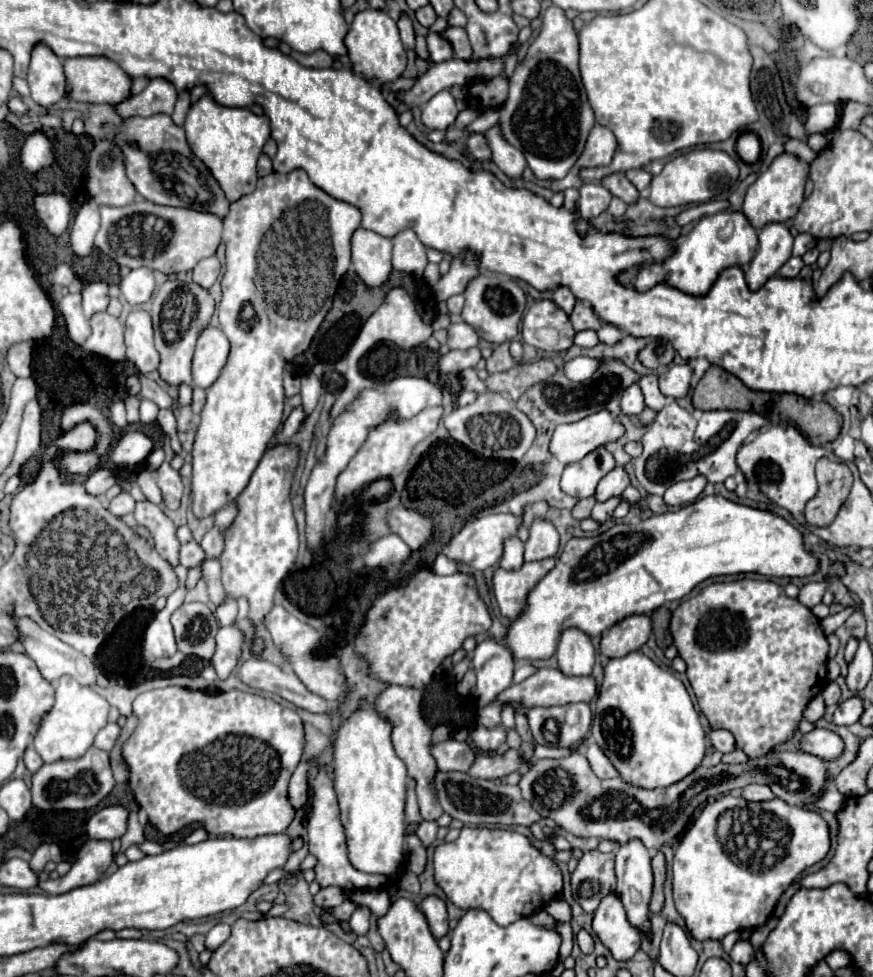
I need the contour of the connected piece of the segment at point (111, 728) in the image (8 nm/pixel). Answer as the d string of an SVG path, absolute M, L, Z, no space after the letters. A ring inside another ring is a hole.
M106 724L106 726L98 732L98 736L96 736L96 740L94 740L94 746L100 748L100 750L110 752L110 750L114 748L118 736L120 736L120 726L118 726L118 724Z

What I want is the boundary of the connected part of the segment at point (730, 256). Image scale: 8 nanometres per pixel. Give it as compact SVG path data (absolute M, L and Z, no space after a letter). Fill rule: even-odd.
M740 210L716 212L712 216L704 216L682 242L676 242L676 252L668 260L664 260L662 264L650 264L650 266L638 270L636 280L634 280L634 288L638 292L646 292L654 284L664 282L664 284L670 284L670 286L686 292L686 294L700 296L700 294L706 294L710 290L716 276L724 268L728 268L732 264L746 266L754 258L756 248L758 248L758 232ZM728 222L734 224L734 232L730 238L720 238L718 232Z

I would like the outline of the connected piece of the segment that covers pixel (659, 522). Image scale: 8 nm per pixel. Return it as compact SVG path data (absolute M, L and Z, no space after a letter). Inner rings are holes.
M704 496L678 510L650 516L638 526L618 522L600 536L568 540L556 566L528 594L526 610L508 628L504 642L508 644L516 660L550 658L556 652L558 640L566 628L576 626L588 636L600 636L606 628L624 620L626 616L650 614L666 600L672 602L684 598L706 578L742 572L756 572L762 576L778 578L802 578L812 576L814 572L818 572L818 568L820 560L810 550L806 550L802 532L794 528L786 518L768 510L730 502L724 496Z

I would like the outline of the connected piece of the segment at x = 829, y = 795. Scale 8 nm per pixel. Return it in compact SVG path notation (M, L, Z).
M826 786L824 790L824 796L820 800L814 802L814 806L822 808L822 810L828 810L828 812L840 812L846 804L846 796L842 792L838 792L834 786Z

